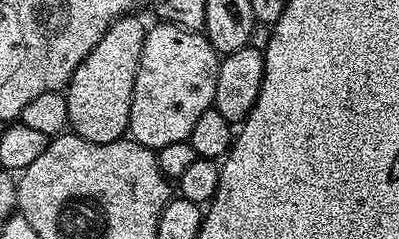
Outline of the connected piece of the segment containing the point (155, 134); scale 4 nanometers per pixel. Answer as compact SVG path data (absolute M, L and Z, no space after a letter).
M156 22L144 34L140 65L134 78L134 94L130 102L130 122L127 135L137 140L142 146L158 150L162 146L170 146L170 142L182 142L188 139L190 130L194 130L194 122L202 118L205 110L213 107L218 86L218 70L221 57L208 41L207 36L199 32L182 30L173 24Z

